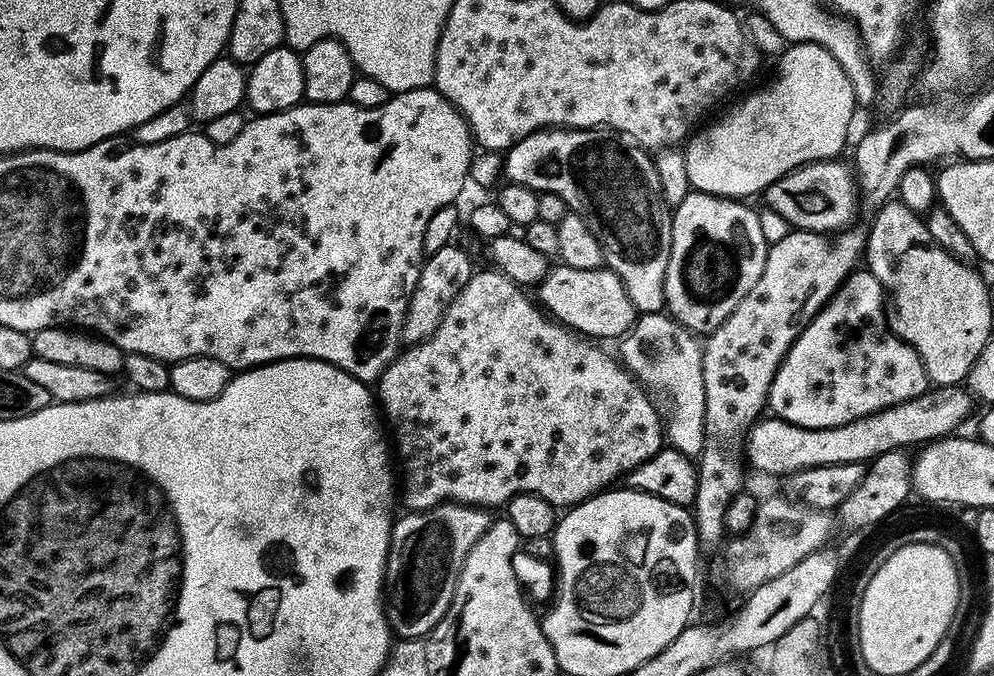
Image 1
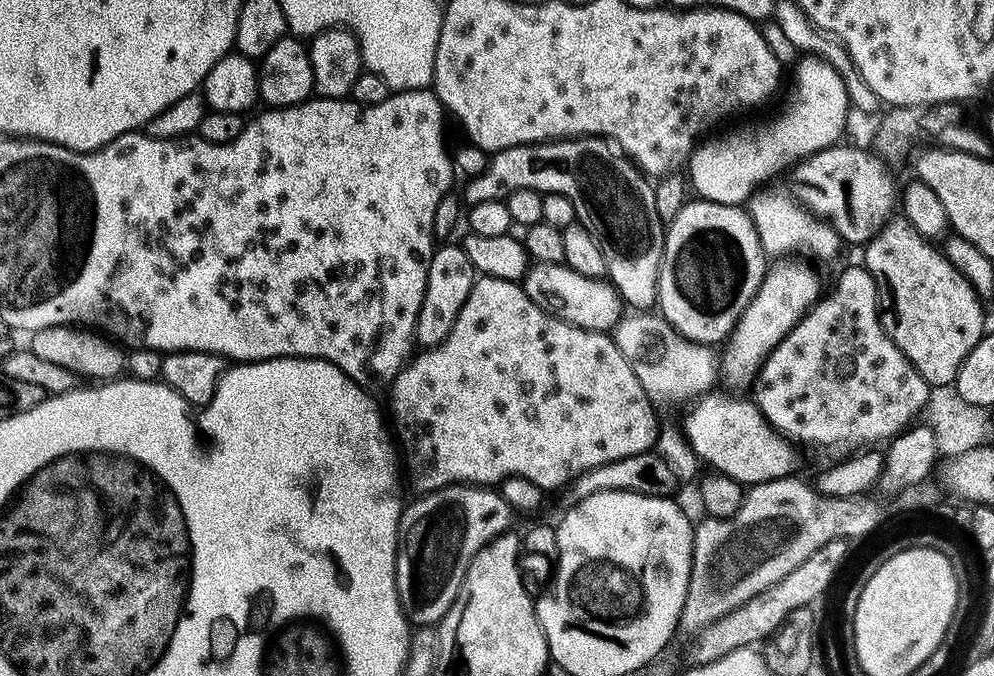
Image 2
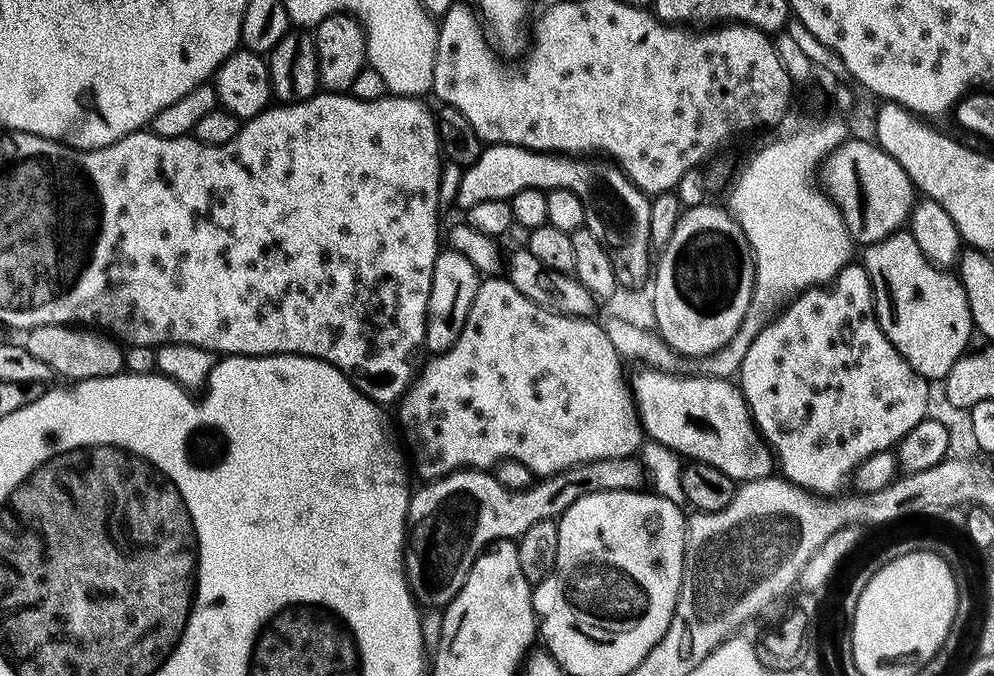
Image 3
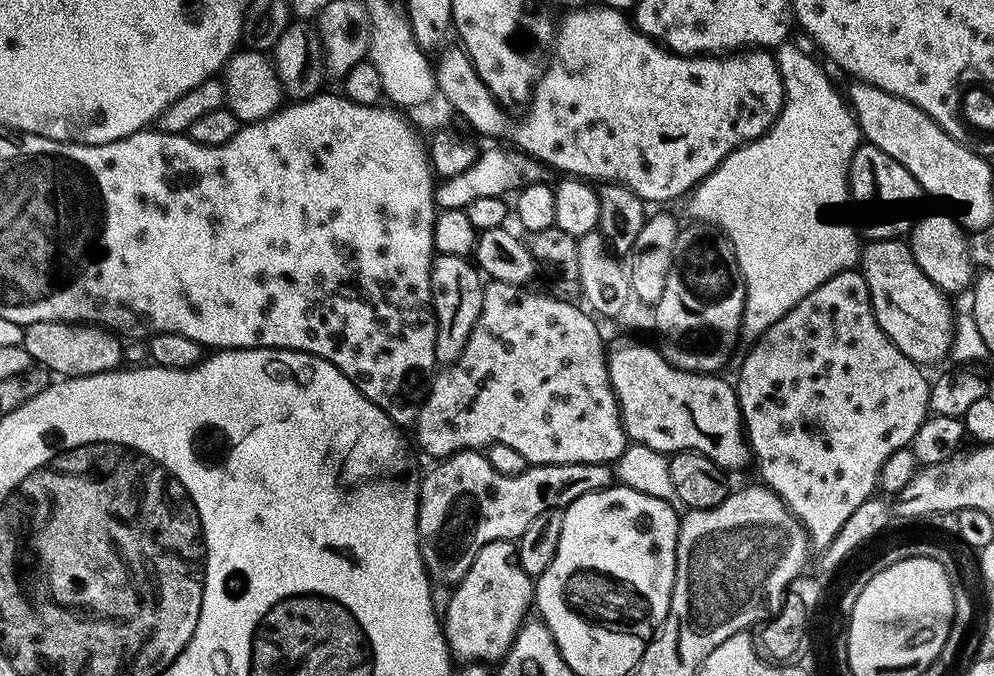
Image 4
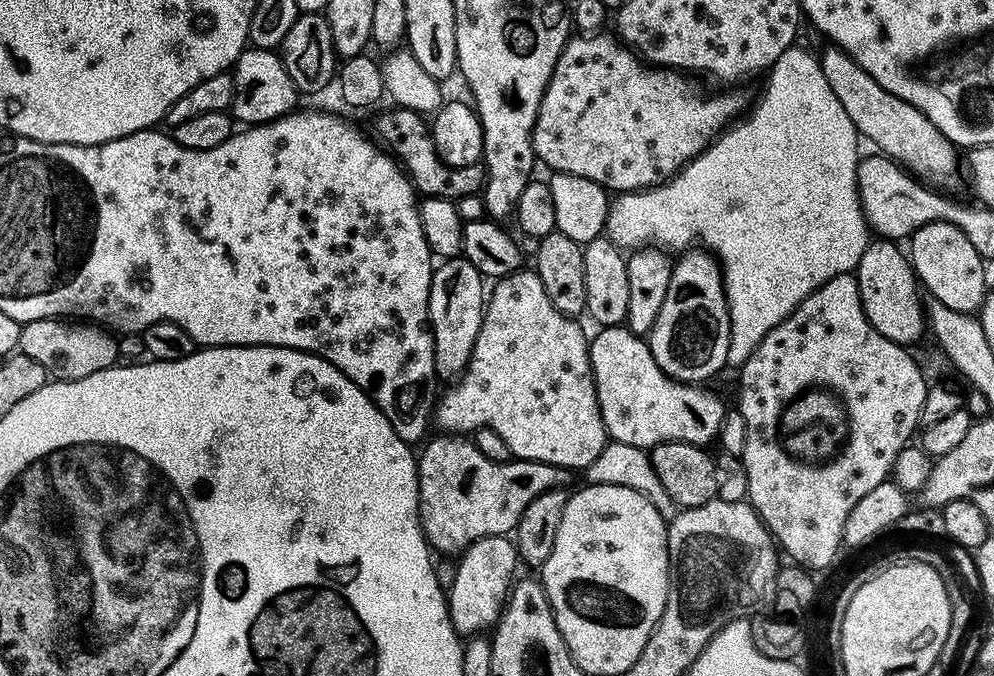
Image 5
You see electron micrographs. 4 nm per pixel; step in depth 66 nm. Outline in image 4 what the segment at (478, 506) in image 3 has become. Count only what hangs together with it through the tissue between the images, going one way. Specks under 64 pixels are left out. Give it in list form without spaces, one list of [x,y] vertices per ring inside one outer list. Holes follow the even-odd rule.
[[[465,450],[462,452],[455,452],[452,456],[445,456],[436,464],[428,473],[425,474],[424,480],[419,481],[418,484],[418,499],[416,501],[416,532],[420,536],[418,538],[418,546],[420,547],[420,558],[424,563],[424,571],[428,575],[429,581],[433,585],[439,586],[439,584],[448,584],[447,586],[455,586],[459,584],[460,579],[466,574],[466,570],[470,570],[470,562],[474,562],[474,558],[478,554],[478,550],[482,550],[482,546],[486,546],[490,542],[498,542],[499,540],[510,540],[516,542],[523,531],[526,530],[526,526],[529,526],[530,522],[534,518],[538,517],[538,514],[542,514],[543,511],[550,511],[552,509],[565,509],[570,502],[574,502],[578,498],[582,498],[582,494],[590,494],[591,492],[597,492],[603,488],[611,488],[614,484],[614,468],[612,464],[599,464],[598,462],[574,462],[573,464],[534,464],[528,466],[524,472],[520,474],[514,474],[513,476],[507,476],[506,474],[500,474],[497,470],[494,470],[490,462],[487,460],[485,453],[480,450]]]

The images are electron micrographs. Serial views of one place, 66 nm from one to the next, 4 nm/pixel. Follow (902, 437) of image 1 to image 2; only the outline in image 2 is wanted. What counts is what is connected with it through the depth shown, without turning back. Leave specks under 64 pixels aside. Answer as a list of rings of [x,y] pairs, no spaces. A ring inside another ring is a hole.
[[[718,390],[705,392],[684,416],[682,433],[698,460],[745,486],[793,475],[797,471],[797,445],[763,416],[751,399],[739,400],[739,395],[728,395],[732,396],[723,396]]]

